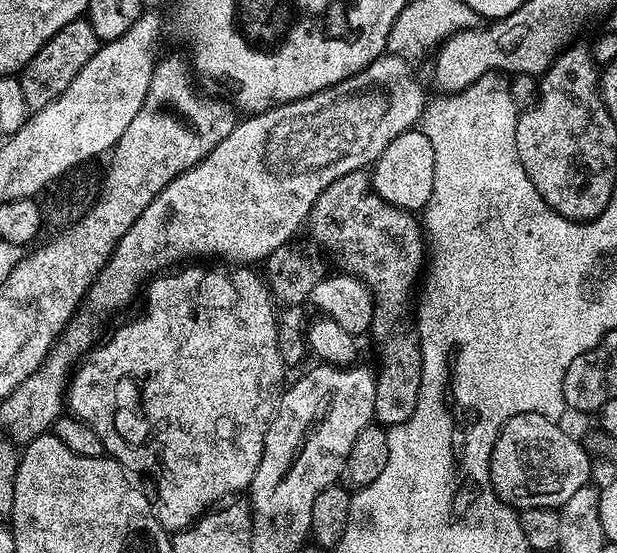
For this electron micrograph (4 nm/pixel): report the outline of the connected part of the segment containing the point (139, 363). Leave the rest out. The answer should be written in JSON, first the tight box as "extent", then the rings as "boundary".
{"extent":[66,264,286,532],"boundary":[[[184,264],[171,272],[157,273],[147,283],[148,299],[144,302],[144,314],[130,319],[125,326],[118,327],[100,347],[97,345],[89,349],[83,361],[75,367],[66,391],[67,409],[97,434],[102,440],[105,451],[115,458],[125,471],[152,470],[153,476],[156,477],[156,498],[154,494],[156,518],[162,524],[162,528],[169,532],[184,530],[201,514],[239,495],[236,494],[239,490],[247,491],[251,487],[254,472],[258,472],[258,464],[262,460],[262,448],[268,424],[272,421],[274,407],[282,390],[280,381],[286,373],[282,356],[279,355],[278,310],[274,305],[272,293],[268,291],[268,283],[265,282],[263,273],[248,264],[204,265],[208,264]]]}

